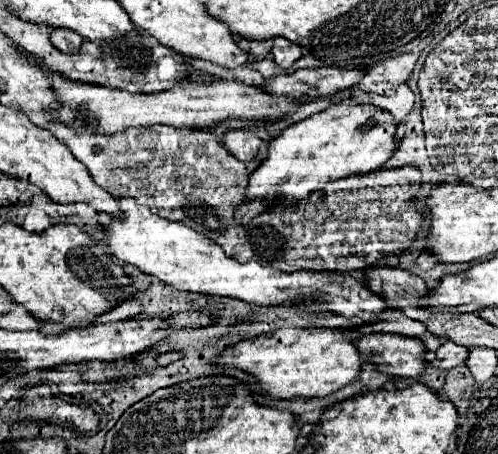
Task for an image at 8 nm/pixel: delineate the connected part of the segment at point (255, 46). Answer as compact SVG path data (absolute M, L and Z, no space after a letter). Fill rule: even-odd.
M267 39L267 41L249 41L249 53L255 57L255 59L265 59L271 55L271 41L273 39Z

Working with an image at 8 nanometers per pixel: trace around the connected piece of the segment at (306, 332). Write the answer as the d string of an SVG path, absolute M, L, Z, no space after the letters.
M275 329L269 335L259 335L253 339L243 339L219 355L215 361L219 367L237 367L249 375L253 375L261 387L263 395L275 399L293 399L293 397L325 397L351 381L357 379L361 371L361 359L355 351L351 339L343 337L343 329Z

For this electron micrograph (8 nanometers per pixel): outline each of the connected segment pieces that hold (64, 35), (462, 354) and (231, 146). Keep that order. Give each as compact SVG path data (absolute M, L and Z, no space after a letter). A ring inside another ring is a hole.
M53 29L51 43L53 43L53 47L57 47L63 53L77 53L83 43L83 37L79 37L79 33L75 33L71 29Z
M447 341L445 345L441 345L441 347L437 349L435 361L433 361L431 365L433 365L435 369L439 369L439 371L449 371L449 369L453 369L455 365L465 363L465 359L467 359L467 347Z
M227 131L223 137L223 145L247 165L247 171L253 173L257 165L267 159L267 141L259 139L253 131Z

